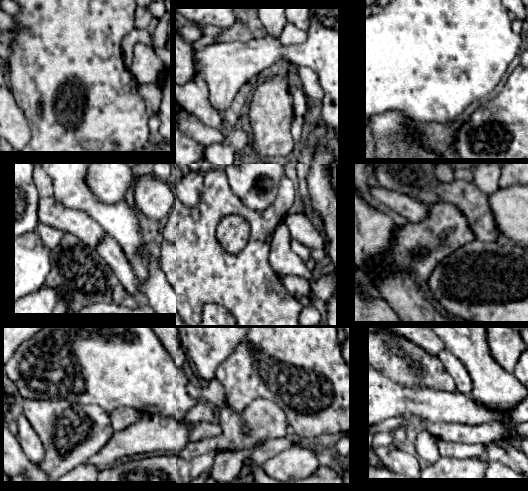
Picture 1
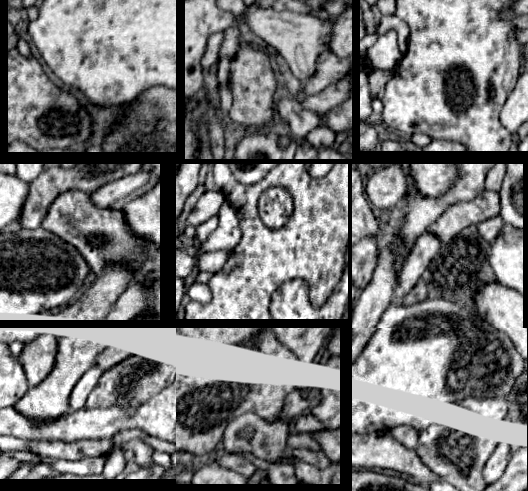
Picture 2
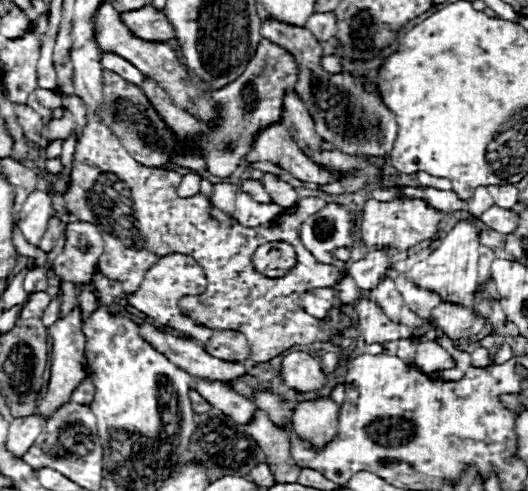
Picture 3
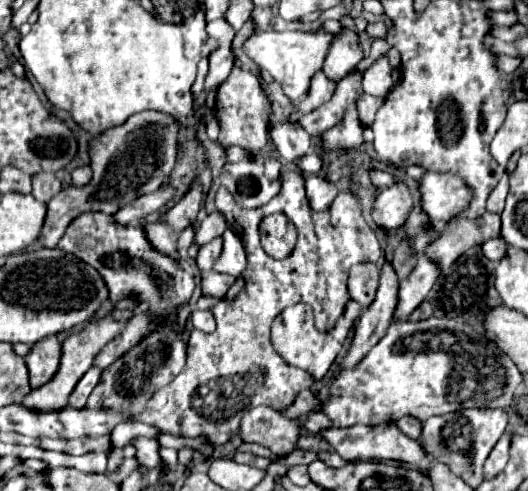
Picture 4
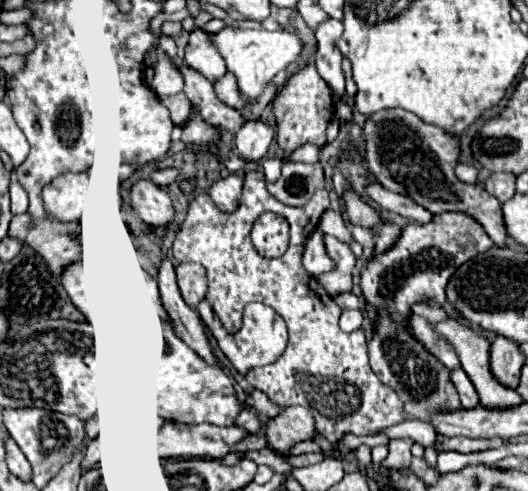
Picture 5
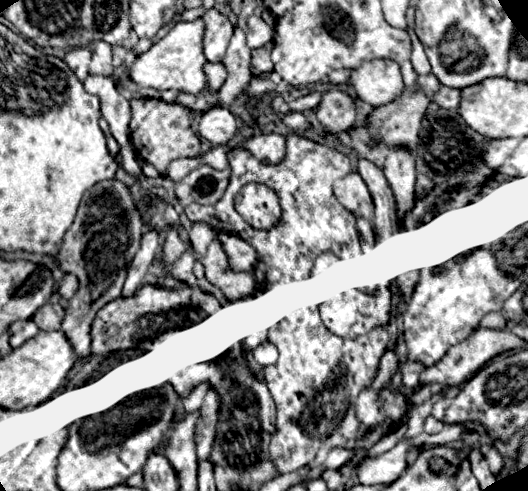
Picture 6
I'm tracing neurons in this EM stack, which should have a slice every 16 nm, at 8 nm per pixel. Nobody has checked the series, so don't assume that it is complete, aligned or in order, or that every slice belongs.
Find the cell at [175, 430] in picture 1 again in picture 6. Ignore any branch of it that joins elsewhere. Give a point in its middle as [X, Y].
[462, 361]

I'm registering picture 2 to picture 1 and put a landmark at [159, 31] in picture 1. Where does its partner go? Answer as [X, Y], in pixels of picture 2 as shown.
[371, 19]

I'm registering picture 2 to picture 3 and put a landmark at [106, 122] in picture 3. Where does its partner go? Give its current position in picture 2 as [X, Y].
[138, 407]

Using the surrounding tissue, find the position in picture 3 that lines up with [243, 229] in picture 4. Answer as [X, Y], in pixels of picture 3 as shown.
[280, 224]

